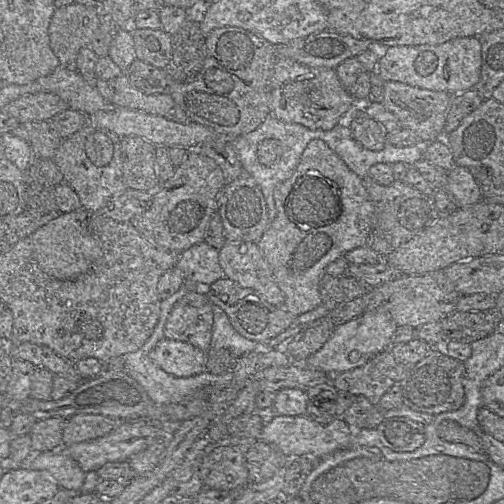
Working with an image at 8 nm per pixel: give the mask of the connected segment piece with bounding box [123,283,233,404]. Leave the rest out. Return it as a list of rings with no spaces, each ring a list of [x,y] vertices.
[[[183,283],[179,290],[166,299],[161,300],[160,315],[154,330],[146,342],[135,352],[123,356],[124,369],[126,373],[135,379],[147,392],[149,397],[156,403],[182,403],[194,397],[208,397],[211,392],[225,388],[233,379],[233,372],[216,375],[207,371],[189,377],[176,377],[161,369],[150,359],[151,350],[160,342],[164,336],[164,327],[173,305],[189,291],[196,290],[198,283]]]

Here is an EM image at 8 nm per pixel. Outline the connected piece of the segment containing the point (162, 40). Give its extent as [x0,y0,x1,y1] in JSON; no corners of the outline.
[132,28,172,68]

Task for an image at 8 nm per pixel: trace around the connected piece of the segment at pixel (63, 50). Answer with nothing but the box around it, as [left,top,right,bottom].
[48,2,101,67]

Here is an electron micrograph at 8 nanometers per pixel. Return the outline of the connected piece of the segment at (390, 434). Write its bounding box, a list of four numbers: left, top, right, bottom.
[377,417,426,452]

